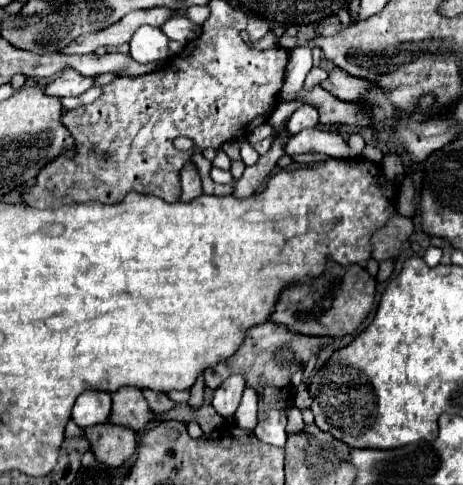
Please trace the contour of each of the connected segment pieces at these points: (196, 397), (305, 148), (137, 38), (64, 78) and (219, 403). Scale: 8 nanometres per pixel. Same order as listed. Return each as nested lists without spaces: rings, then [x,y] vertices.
[[[202,374],[198,376],[198,380],[196,380],[196,384],[190,388],[190,406],[192,408],[198,408],[200,404],[202,404],[202,392],[204,392],[204,378],[202,378]]]
[[[310,128],[302,130],[300,134],[290,136],[286,144],[286,154],[296,156],[296,154],[326,154],[330,158],[346,158],[350,154],[348,144],[336,134],[328,132],[324,128]]]
[[[140,26],[130,40],[130,56],[140,64],[168,58],[166,34],[154,26]]]
[[[64,70],[62,76],[48,82],[44,90],[46,90],[48,96],[58,96],[58,98],[62,98],[62,96],[80,96],[92,84],[94,84],[94,78],[76,74],[74,70]]]
[[[242,374],[228,376],[228,380],[224,380],[214,392],[214,400],[212,400],[214,410],[222,418],[232,418],[242,400],[244,388],[246,388],[246,378]]]

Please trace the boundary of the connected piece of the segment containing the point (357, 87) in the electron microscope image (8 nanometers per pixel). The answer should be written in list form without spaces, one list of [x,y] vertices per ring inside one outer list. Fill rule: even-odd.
[[[334,68],[320,86],[330,94],[334,94],[338,100],[346,100],[346,102],[362,98],[368,90],[368,84],[364,80],[350,76],[340,68]]]

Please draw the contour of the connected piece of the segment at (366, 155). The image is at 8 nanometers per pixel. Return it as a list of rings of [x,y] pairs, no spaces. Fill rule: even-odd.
[[[367,144],[362,152],[362,157],[367,161],[380,163],[383,159],[383,152],[374,144]]]

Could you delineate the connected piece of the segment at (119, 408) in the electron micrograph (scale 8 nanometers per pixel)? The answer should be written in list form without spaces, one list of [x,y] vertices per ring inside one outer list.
[[[122,386],[112,394],[112,412],[110,422],[120,426],[130,426],[136,432],[148,426],[148,402],[142,392],[132,386]]]

